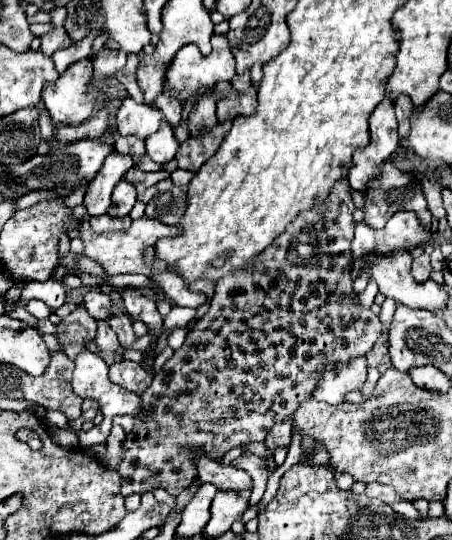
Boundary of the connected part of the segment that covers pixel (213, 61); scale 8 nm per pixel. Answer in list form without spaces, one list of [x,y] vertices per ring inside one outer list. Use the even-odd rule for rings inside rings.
[[[212,36],[212,52],[208,56],[202,56],[200,50],[196,46],[184,46],[178,50],[178,54],[174,56],[168,72],[166,72],[166,84],[164,84],[164,92],[168,92],[170,96],[180,96],[182,100],[186,100],[188,96],[196,94],[196,92],[204,92],[208,90],[212,84],[222,82],[222,80],[232,80],[232,76],[236,74],[234,70],[234,56],[228,48],[228,40],[226,36]]]

